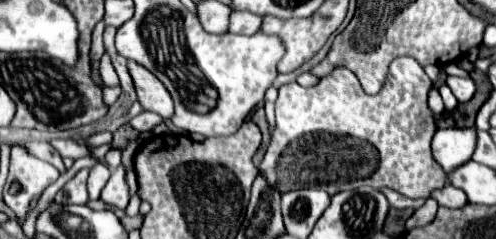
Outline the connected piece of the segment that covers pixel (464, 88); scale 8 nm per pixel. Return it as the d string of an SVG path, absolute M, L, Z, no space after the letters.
M447 76L447 86L459 98L459 102L469 102L473 98L473 94L475 94L475 82L471 78Z

